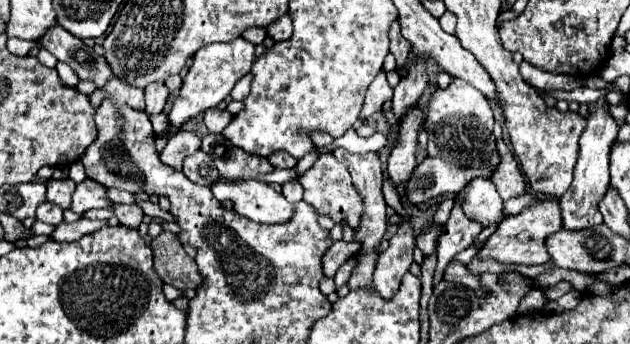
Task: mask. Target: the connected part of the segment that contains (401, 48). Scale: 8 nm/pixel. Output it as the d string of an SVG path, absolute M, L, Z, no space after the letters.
M398 20L392 22L392 26L390 26L390 52L394 54L398 68L404 66L404 62L408 58L408 52L410 52L410 46L408 46L408 40L400 34Z

